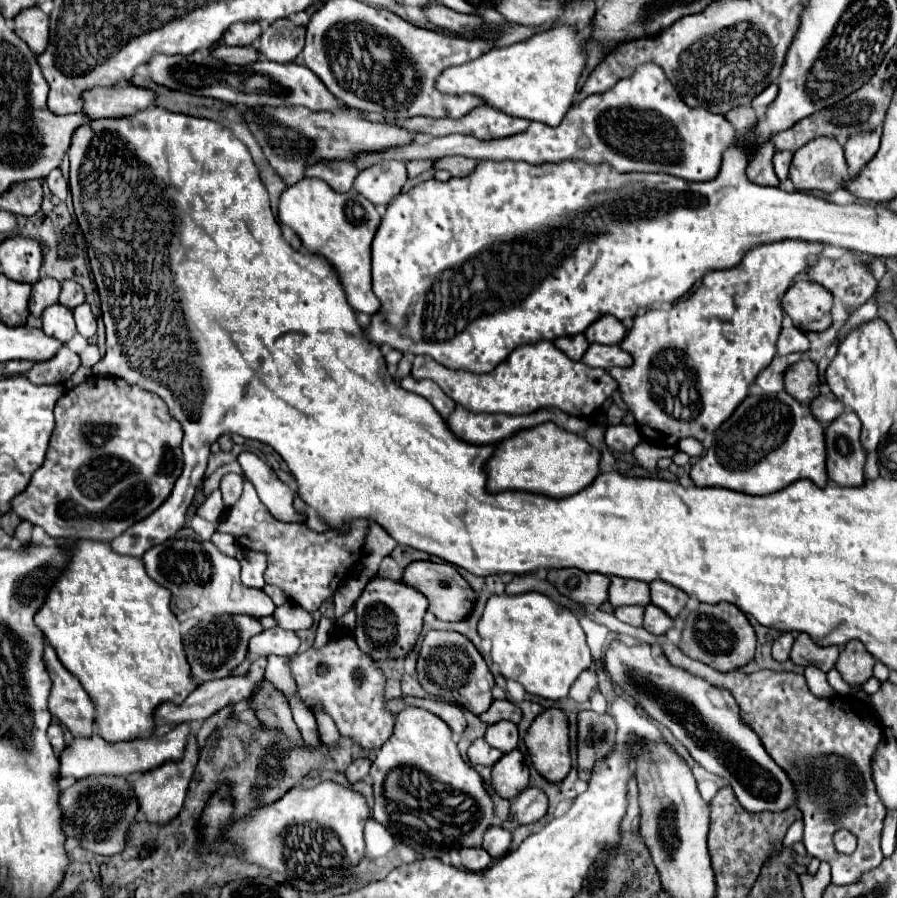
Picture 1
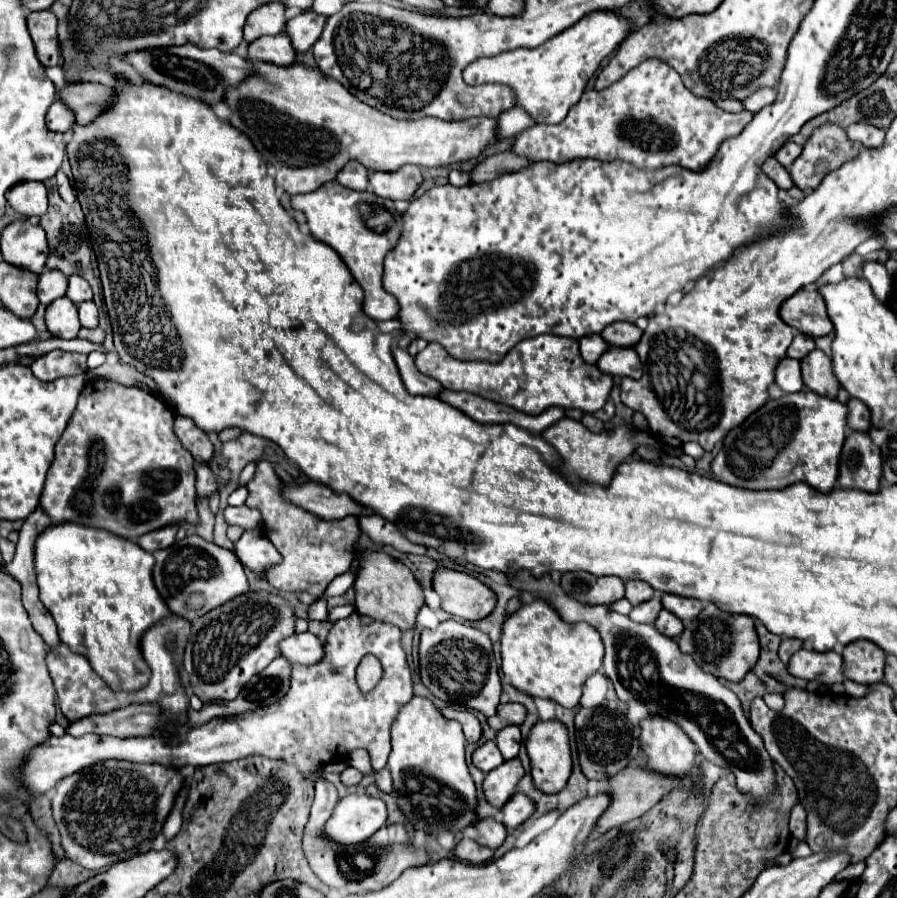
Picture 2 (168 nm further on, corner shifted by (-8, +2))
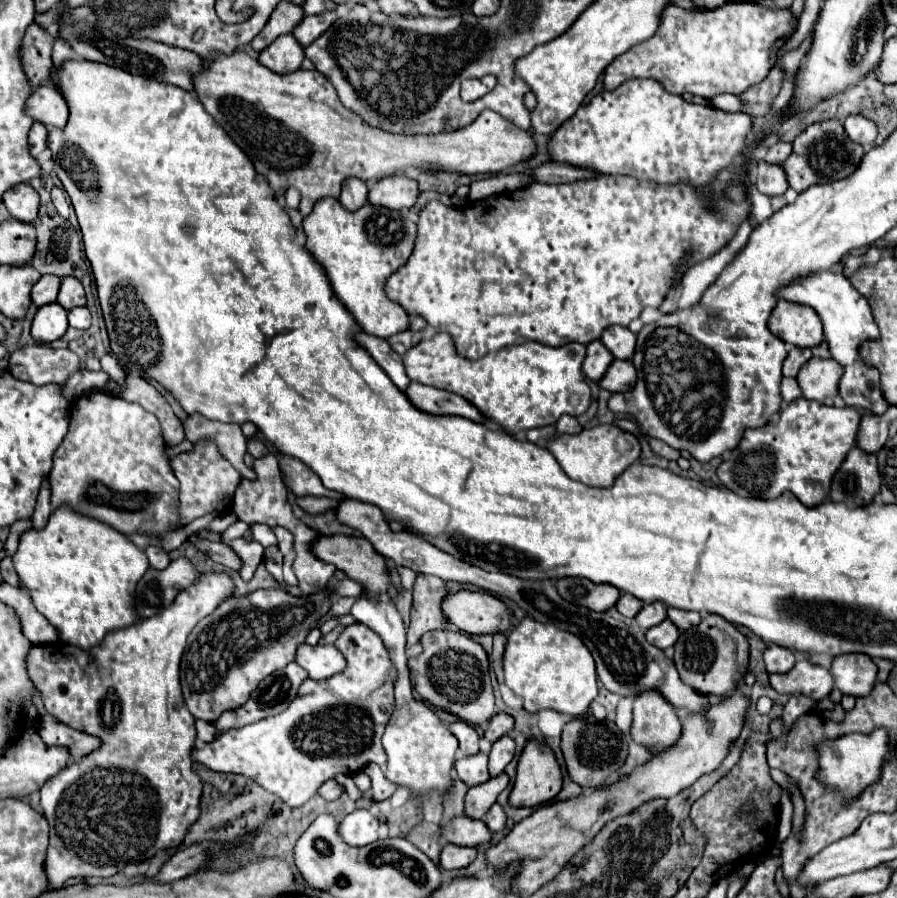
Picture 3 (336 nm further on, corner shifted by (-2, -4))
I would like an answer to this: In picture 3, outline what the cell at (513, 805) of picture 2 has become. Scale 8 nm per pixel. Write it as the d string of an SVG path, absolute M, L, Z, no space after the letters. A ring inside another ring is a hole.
M493 804L483 820L485 820L485 824L489 826L491 832L499 832L499 830L503 830L507 816L505 816L505 812L503 812L503 808L499 804Z

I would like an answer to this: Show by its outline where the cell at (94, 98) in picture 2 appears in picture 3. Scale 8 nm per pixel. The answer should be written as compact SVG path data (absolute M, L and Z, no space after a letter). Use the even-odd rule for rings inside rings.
M43 84L35 88L25 102L25 114L33 116L35 122L45 124L47 128L63 128L67 122L67 104L53 84Z

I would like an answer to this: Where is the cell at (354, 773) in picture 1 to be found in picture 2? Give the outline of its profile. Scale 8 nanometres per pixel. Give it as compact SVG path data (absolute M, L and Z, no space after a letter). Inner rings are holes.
M345 768L343 770L343 774L341 774L341 782L343 784L347 784L347 786L353 786L353 784L359 784L361 782L361 778L363 778L363 774L357 770L357 768Z

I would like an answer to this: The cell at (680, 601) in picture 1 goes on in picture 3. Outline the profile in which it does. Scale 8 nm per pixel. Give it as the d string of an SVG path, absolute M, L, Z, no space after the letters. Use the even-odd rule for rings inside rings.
M667 608L667 618L679 628L687 630L691 626L697 626L701 622L699 612L687 612L687 610L677 610L677 608Z

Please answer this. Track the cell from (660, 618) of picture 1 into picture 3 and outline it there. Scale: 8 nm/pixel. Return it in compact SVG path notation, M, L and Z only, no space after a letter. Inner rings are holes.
M663 620L661 624L657 624L657 628L649 628L645 632L645 638L649 640L649 644L665 650L677 642L679 628L671 620Z

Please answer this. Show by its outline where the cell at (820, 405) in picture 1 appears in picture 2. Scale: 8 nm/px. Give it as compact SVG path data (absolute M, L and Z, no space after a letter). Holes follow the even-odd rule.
M851 398L851 400L847 402L847 408L849 408L847 426L849 426L851 430L863 430L863 432L867 432L867 430L871 428L871 422L869 422L869 416L871 416L871 414L869 414L867 406L865 406L863 402Z

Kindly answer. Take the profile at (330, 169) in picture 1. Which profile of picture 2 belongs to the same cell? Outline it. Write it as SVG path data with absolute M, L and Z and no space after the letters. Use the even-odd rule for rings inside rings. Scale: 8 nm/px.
M349 162L347 166L343 166L343 170L337 174L335 180L351 190L367 190L369 184L367 178L369 178L369 170L361 162Z

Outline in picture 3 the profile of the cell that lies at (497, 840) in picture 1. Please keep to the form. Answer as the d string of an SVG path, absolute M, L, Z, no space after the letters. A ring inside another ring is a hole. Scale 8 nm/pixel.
M459 816L459 818L449 820L441 828L441 834L447 842L453 842L457 846L479 846L479 844L491 840L491 832L485 826L485 822L473 820L467 816Z

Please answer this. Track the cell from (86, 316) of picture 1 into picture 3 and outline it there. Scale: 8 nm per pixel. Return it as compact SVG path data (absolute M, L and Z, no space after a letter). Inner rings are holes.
M71 308L69 310L69 326L77 328L77 330L87 330L91 326L91 314L89 310L83 308Z

